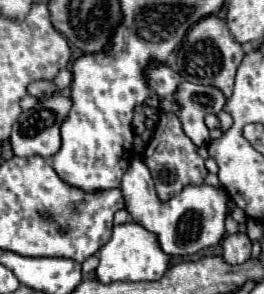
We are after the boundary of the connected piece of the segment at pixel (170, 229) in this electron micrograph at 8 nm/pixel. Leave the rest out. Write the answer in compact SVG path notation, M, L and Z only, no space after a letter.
M141 155L131 159L129 169L123 175L121 191L127 201L127 211L133 215L133 221L141 223L145 229L153 231L159 237L161 249L167 255L183 257L193 255L197 251L215 247L221 243L225 235L225 215L227 215L227 195L223 189L211 187L211 185L187 185L179 195L169 199L167 203L161 203L153 179L149 173L149 167L143 163Z

